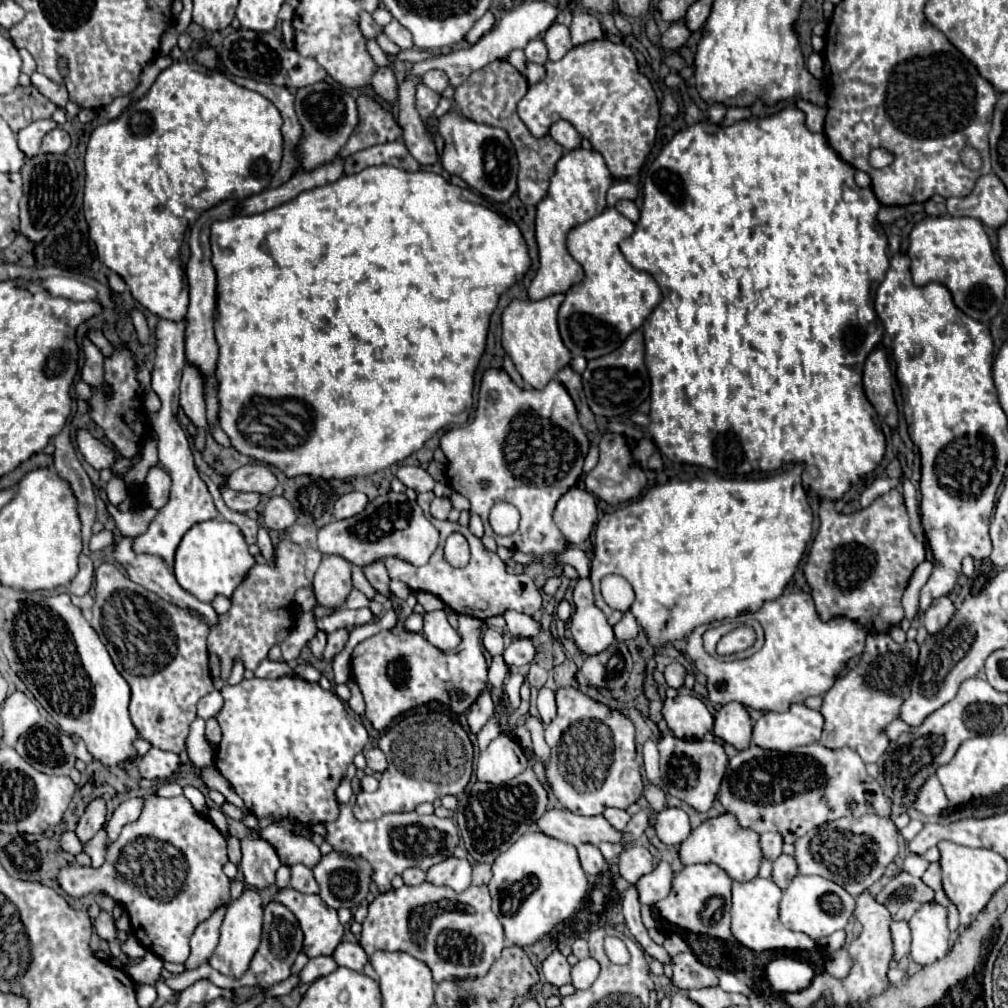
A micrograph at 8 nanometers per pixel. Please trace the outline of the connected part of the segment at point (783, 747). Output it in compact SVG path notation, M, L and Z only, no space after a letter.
M791 704L787 712L765 712L753 726L753 744L765 750L789 752L815 744L823 730L823 716L805 704Z

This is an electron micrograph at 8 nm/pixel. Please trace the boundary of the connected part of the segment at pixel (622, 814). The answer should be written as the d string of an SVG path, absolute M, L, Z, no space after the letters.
M607 808L603 812L603 816L609 820L609 824L617 830L623 830L627 826L627 822L631 820L631 816L627 814L627 810L621 810L621 808Z

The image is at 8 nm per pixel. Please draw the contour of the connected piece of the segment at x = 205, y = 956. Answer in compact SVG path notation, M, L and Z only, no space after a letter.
M225 906L213 910L213 914L197 926L191 936L191 956L185 962L185 968L197 968L199 964L207 962L219 942L219 928L225 916Z

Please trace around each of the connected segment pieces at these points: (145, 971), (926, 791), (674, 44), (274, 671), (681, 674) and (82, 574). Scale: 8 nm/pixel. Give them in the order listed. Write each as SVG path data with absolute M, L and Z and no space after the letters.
M147 950L147 954L143 956L143 960L139 964L133 964L127 968L127 974L135 980L135 982L141 982L141 984L155 984L159 974L161 974L161 968L163 968L163 960L153 954L151 950Z
M931 774L921 784L921 788L917 790L917 796L909 804L909 808L915 808L915 810L919 810L919 812L923 812L927 816L935 816L935 814L941 814L947 808L951 808L951 802L945 798L945 794L941 790L941 784L939 784L935 774Z
M683 20L673 22L673 24L669 26L669 30L667 30L667 32L661 36L659 44L661 44L663 48L677 50L677 48L681 48L681 46L687 42L689 34L691 34L691 32L685 28L685 22L683 22Z
M267 658L255 670L257 678L281 678L285 674L293 674L293 670L289 668L287 662L281 662L281 660L273 662L273 660L267 660Z
M671 662L665 666L665 672L663 672L665 680L667 680L667 686L671 688L681 688L683 686L683 680L685 680L685 668L679 664L679 662Z
M81 554L81 556L79 556L79 572L77 572L77 576L71 580L69 592L75 594L75 596L87 594L89 588L91 588L91 582L93 582L93 570L95 570L95 568L93 568L91 558L85 556L85 554Z

